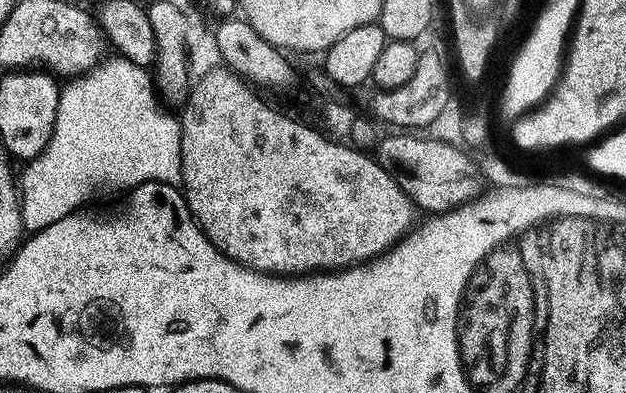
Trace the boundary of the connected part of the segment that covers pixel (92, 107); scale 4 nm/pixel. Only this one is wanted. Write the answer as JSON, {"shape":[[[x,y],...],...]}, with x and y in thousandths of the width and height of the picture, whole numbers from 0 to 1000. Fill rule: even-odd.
{"shape":[[[176,140],[165,148],[160,160],[133,191],[107,204],[99,219],[93,257],[93,282],[88,285],[88,308],[78,338],[72,369],[64,387],[38,430],[35,445],[29,450],[29,499],[32,504],[32,534],[35,537],[35,562],[40,590],[58,598],[77,583],[94,557],[118,534],[129,529],[153,486],[169,476],[203,486],[230,468],[260,468],[270,476],[286,473],[289,461],[289,318],[283,295],[275,298],[264,275],[256,277],[257,265],[252,234],[248,224],[241,183],[230,176],[222,158],[203,153],[190,140]]]}

